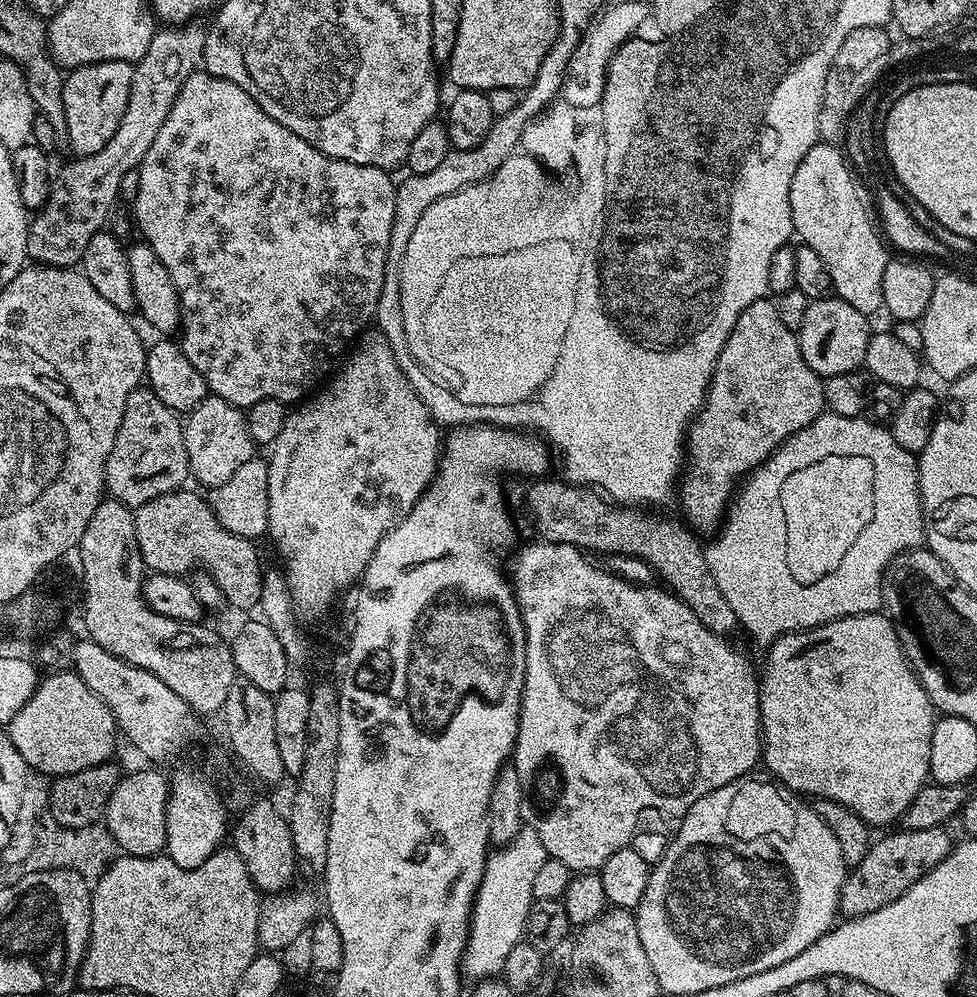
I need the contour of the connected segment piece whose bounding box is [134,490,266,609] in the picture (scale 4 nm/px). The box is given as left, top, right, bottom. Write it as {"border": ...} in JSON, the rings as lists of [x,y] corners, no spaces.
{"border":[[[177,490],[170,494],[162,494],[146,502],[141,508],[135,509],[138,550],[144,559],[145,569],[149,573],[183,577],[186,572],[193,571],[192,564],[201,564],[198,566],[212,576],[232,608],[234,606],[255,609],[260,602],[266,571],[265,565],[260,565],[260,552],[255,548],[257,545],[238,534],[230,534],[230,530],[226,530],[218,522],[211,503],[207,499],[203,500],[198,493],[188,491]]]}

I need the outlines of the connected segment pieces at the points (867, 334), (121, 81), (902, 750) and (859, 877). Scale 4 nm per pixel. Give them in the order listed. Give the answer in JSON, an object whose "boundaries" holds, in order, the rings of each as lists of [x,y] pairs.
{"boundaries":[[[[835,294],[828,296],[825,300],[811,301],[806,310],[806,322],[802,322],[798,333],[802,358],[806,358],[806,366],[810,366],[810,370],[814,370],[822,378],[857,371],[864,363],[866,346],[874,331],[873,325],[868,325],[868,320],[869,317],[865,312],[854,310],[854,306],[850,306],[850,302],[841,300]]],[[[102,61],[71,69],[64,77],[64,105],[66,106],[66,143],[77,157],[89,156],[118,130],[122,114],[126,110],[126,98],[130,98],[130,82],[133,65],[126,61]]],[[[883,611],[867,612],[866,614],[858,614],[857,616],[847,616],[841,620],[834,622],[826,622],[817,628],[809,628],[807,632],[791,632],[785,636],[779,636],[773,644],[767,645],[768,657],[764,660],[764,672],[762,668],[762,675],[759,677],[760,682],[760,735],[762,737],[762,764],[763,767],[768,767],[767,771],[779,783],[783,784],[785,788],[789,788],[792,792],[799,794],[804,798],[819,798],[821,800],[833,800],[842,806],[846,806],[850,810],[854,810],[854,814],[858,814],[869,826],[876,826],[876,824],[892,824],[899,821],[910,806],[914,802],[915,795],[918,794],[924,785],[929,783],[930,780],[930,738],[932,731],[937,722],[937,717],[934,715],[934,709],[930,698],[926,694],[926,690],[920,684],[920,679],[916,677],[916,672],[912,669],[908,655],[904,653],[904,648],[900,644],[900,639],[896,633],[896,627],[892,625],[892,621],[888,619]]],[[[947,827],[930,829],[903,829],[892,832],[889,836],[873,839],[868,847],[866,858],[862,862],[851,865],[845,875],[844,885],[840,887],[840,911],[844,918],[865,916],[871,912],[882,910],[882,906],[890,906],[914,882],[934,866],[941,864],[954,847],[954,840],[948,837]]]]}

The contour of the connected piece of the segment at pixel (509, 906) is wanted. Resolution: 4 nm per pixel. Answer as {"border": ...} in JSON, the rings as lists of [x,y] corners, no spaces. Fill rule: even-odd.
{"border":[[[521,830],[518,838],[514,838],[514,842],[510,842],[505,848],[496,848],[489,855],[484,864],[484,877],[480,888],[476,891],[476,901],[472,904],[472,920],[468,924],[468,944],[464,948],[462,972],[467,979],[469,976],[469,981],[484,980],[488,976],[500,976],[503,973],[506,954],[510,954],[511,948],[524,939],[526,914],[533,901],[534,878],[538,875],[542,862],[547,859],[542,838],[538,838],[535,830]]]}

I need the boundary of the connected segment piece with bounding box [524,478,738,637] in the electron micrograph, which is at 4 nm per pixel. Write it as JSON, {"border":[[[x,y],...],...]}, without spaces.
{"border":[[[536,478],[524,492],[524,512],[532,519],[536,532],[541,541],[546,544],[572,544],[588,554],[604,552],[608,556],[633,556],[652,567],[653,573],[665,580],[667,591],[671,592],[714,634],[727,637],[728,632],[738,628],[738,621],[734,610],[730,610],[730,602],[722,598],[722,590],[718,590],[718,582],[714,582],[714,574],[710,574],[710,566],[704,557],[705,549],[700,548],[696,541],[697,535],[683,523],[667,520],[664,516],[651,516],[651,511],[637,510],[632,506],[621,506],[607,498],[599,491],[579,484],[569,484],[563,479],[548,480],[549,478]]]}

